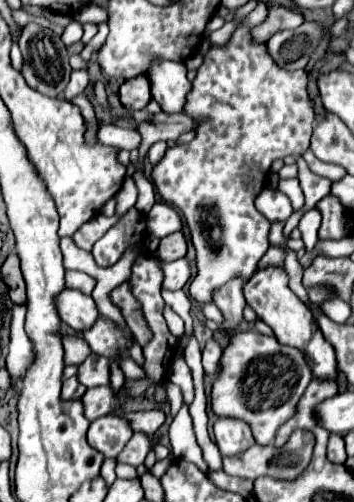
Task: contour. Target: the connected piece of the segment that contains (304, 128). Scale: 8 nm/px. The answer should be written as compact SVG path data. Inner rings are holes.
M238 27L226 47L212 47L204 55L204 63L198 69L198 75L196 75L196 79L192 83L192 91L188 95L188 103L186 103L186 109L184 109L188 115L194 115L194 119L198 119L196 137L186 145L170 147L166 151L166 159L162 159L162 163L158 167L154 167L154 173L152 173L154 183L156 183L158 193L162 195L162 199L172 203L174 207L178 207L182 211L182 215L186 217L186 221L188 221L188 227L190 227L190 233L192 233L192 243L196 247L196 267L198 267L198 275L190 283L190 295L200 303L212 303L212 291L216 287L220 287L222 283L226 283L228 279L232 279L234 275L242 275L244 279L250 279L254 275L254 271L256 271L256 265L258 265L260 257L268 251L270 221L266 217L262 217L260 211L256 211L254 199L256 199L258 191L264 189L266 175L270 173L272 161L288 157L288 155L302 155L310 147L312 127L310 127L310 123L302 123L302 119L306 119L306 115L310 115L310 107L306 107L306 77L308 77L306 71L280 71L278 65L270 59L268 51L266 51L266 45L250 43L250 27Z

